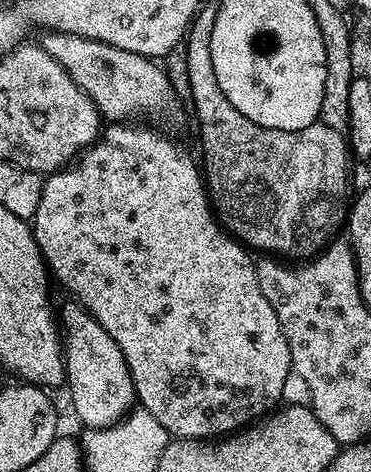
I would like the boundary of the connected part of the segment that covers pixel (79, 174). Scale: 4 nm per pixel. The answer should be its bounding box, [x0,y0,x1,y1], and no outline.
[33,122,293,440]

